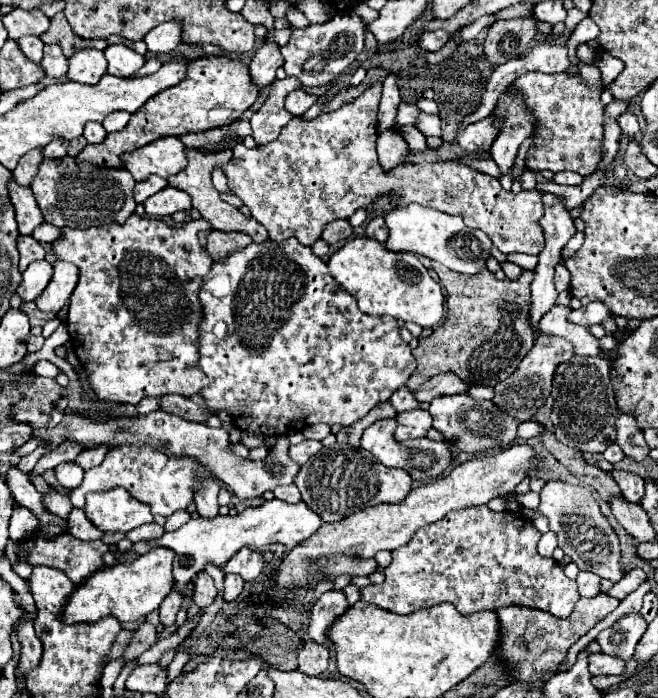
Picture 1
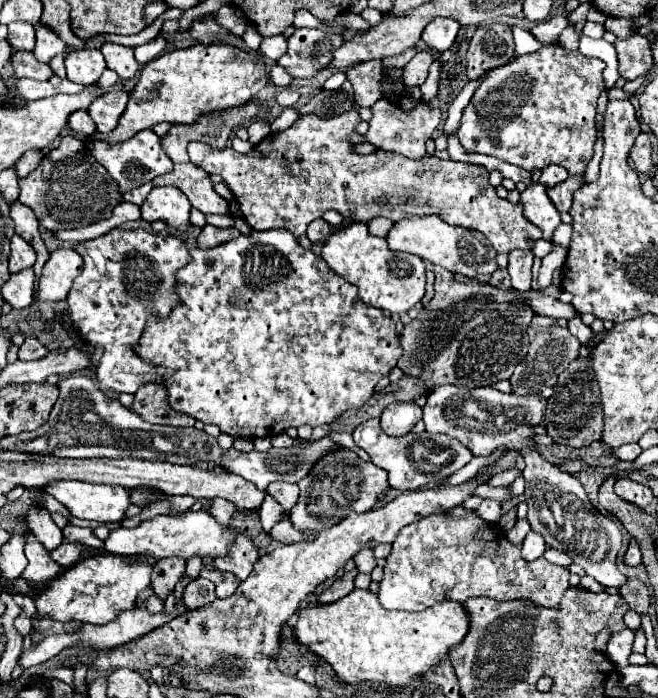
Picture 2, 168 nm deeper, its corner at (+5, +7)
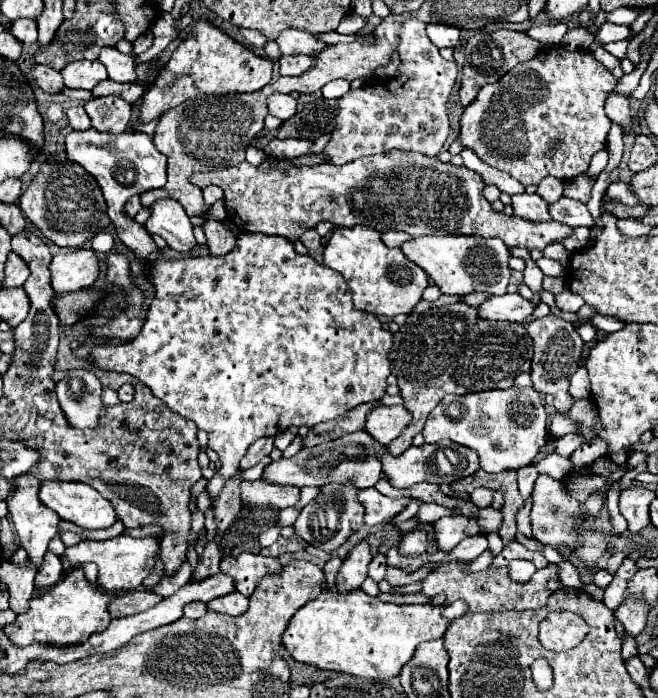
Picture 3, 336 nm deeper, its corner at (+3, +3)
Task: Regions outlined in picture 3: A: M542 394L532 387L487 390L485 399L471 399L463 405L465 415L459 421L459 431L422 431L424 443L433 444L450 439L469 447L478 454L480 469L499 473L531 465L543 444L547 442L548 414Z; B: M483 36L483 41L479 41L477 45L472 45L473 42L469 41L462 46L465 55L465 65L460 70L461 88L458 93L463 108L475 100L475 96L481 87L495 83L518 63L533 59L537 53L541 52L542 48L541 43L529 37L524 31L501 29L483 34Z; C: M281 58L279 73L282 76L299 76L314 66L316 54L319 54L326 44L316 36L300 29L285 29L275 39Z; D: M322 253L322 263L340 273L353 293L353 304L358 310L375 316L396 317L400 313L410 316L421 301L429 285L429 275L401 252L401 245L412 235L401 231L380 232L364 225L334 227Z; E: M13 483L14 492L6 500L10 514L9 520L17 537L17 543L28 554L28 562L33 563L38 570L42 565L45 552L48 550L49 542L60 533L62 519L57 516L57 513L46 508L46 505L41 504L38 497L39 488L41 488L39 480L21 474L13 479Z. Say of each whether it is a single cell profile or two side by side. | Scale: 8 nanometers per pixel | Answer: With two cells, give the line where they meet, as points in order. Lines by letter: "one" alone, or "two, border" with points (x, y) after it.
A: one
B: one
C: two, border (315, 54), (299, 53), (282, 56)
D: two, border (382, 232), (381, 239), (387, 245), (399, 248)
E: one

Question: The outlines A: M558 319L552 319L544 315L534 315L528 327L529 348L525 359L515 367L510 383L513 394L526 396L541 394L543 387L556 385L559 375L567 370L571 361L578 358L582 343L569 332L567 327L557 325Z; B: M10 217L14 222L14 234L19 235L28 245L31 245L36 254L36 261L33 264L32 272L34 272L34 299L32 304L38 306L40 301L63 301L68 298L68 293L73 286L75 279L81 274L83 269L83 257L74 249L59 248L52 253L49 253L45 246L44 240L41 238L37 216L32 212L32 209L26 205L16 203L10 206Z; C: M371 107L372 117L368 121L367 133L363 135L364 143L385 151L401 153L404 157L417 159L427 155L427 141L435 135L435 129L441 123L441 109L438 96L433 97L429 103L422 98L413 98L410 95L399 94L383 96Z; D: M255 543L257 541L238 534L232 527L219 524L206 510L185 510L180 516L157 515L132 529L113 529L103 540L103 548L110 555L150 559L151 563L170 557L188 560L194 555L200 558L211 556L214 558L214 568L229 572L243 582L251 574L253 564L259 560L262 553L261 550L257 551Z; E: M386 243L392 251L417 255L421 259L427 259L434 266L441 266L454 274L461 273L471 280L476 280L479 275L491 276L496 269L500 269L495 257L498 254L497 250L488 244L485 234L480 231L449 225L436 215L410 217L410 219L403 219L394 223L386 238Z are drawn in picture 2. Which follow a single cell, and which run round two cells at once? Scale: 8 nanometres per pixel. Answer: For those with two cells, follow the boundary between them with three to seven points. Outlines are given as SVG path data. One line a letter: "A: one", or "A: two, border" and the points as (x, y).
A: one
B: two, border (50, 253), (37, 280), (37, 297), (40, 300)
C: one
D: two, border (237, 533), (228, 544), (226, 552), (214, 558)
E: one

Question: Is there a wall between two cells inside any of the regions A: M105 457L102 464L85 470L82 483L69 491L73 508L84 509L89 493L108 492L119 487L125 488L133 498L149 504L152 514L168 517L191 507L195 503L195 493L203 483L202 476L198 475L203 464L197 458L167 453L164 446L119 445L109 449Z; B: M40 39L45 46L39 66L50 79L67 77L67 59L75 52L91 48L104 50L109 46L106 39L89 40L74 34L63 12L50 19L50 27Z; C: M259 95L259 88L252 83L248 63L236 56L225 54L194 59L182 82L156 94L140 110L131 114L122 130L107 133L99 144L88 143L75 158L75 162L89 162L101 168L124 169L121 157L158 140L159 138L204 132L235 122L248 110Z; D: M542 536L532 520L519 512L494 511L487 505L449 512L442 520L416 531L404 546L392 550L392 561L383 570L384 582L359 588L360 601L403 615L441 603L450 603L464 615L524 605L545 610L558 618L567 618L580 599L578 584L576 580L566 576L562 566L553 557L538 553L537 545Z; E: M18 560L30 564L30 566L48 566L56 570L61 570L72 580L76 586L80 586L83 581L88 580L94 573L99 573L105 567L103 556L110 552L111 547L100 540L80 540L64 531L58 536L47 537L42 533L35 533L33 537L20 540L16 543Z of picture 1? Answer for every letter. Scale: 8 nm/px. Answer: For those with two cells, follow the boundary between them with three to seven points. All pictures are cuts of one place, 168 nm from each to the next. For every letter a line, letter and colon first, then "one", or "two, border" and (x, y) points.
A: one
B: two, border (45, 45), (47, 43), (56, 44), (67, 58)
C: one
D: one
E: one

